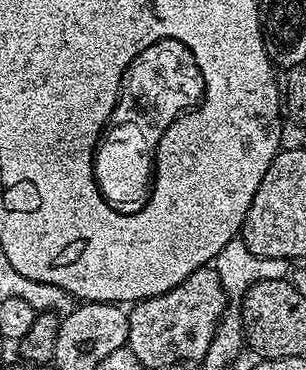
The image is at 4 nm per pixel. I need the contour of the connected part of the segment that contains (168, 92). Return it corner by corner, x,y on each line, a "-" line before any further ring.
163,41
161,45
149,49
149,53
142,53
137,59
137,65
133,65
133,73
129,73
129,85
137,85
137,89
145,89
145,101
161,101
161,109
165,109
165,113
161,113
161,109
153,109
153,105
150,106
149,111
145,110
145,105
136,105
133,108
142,119
145,119
146,130
154,137
162,135
180,114
196,108
204,98
205,91
202,72
195,63
193,53
185,53
185,49
181,49
181,42
175,41

